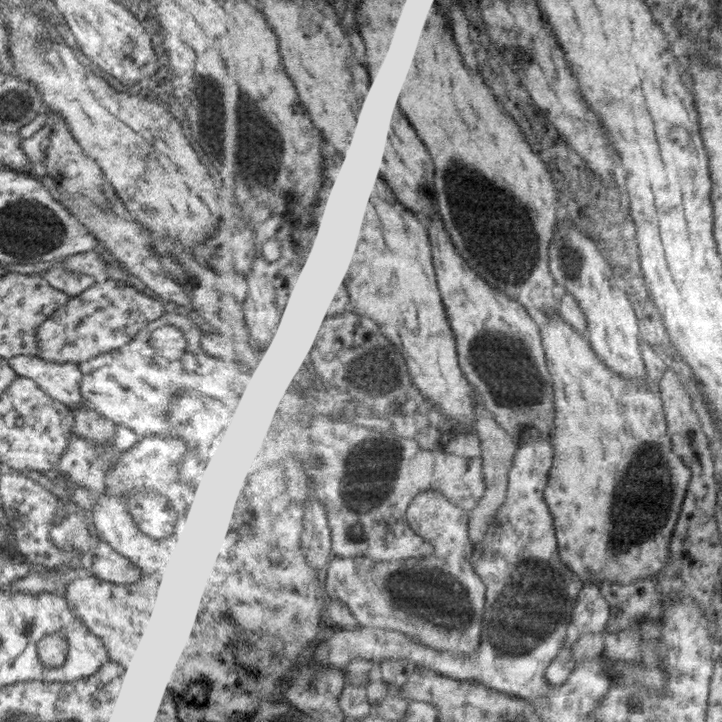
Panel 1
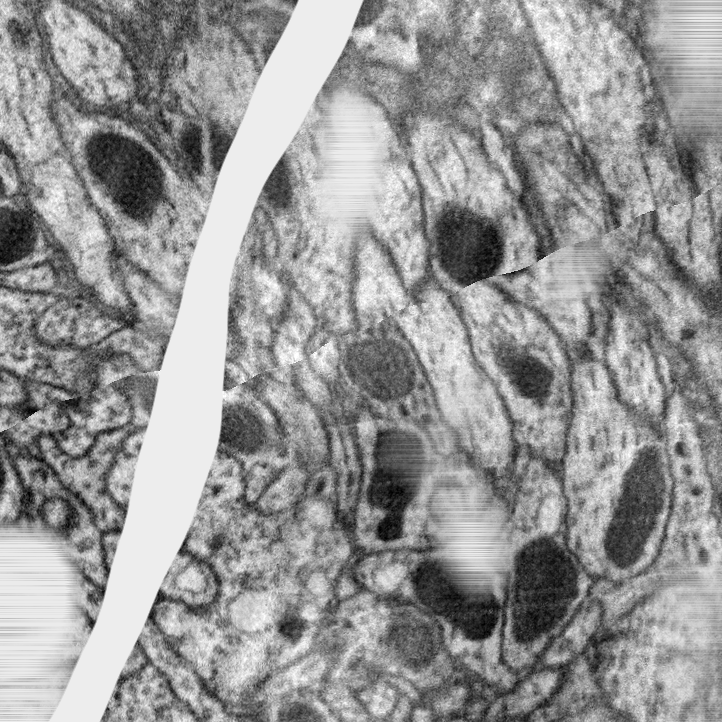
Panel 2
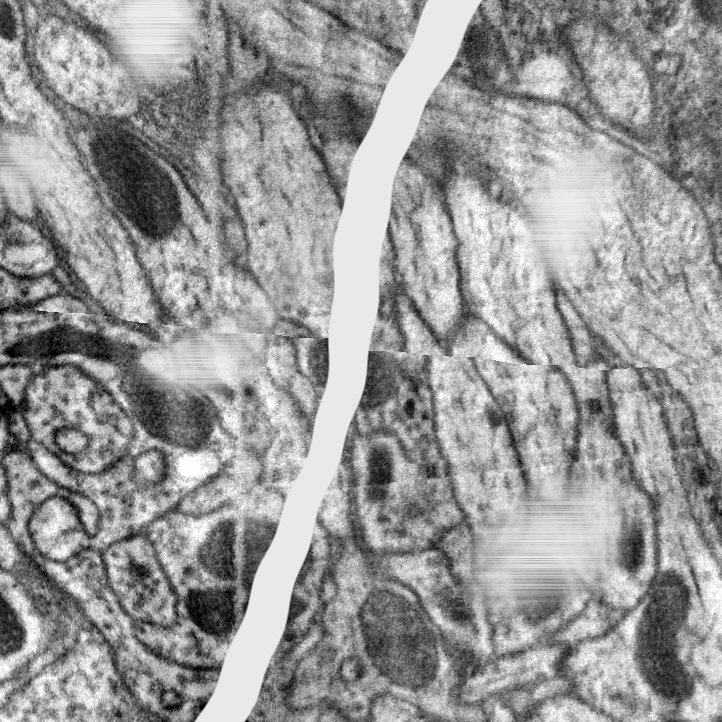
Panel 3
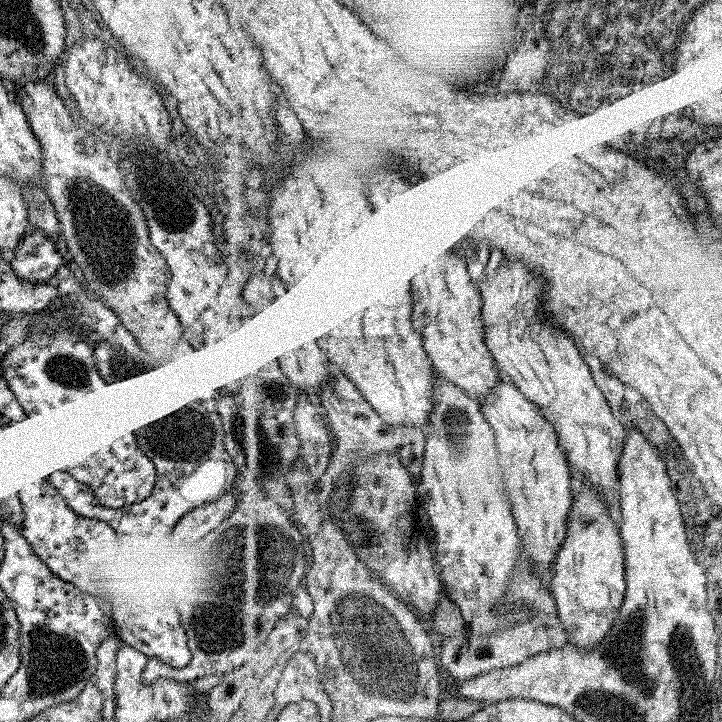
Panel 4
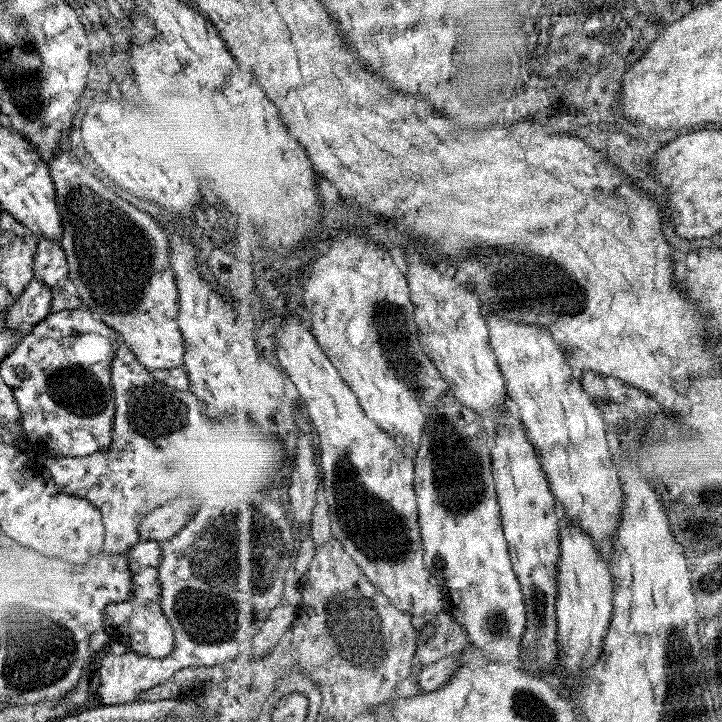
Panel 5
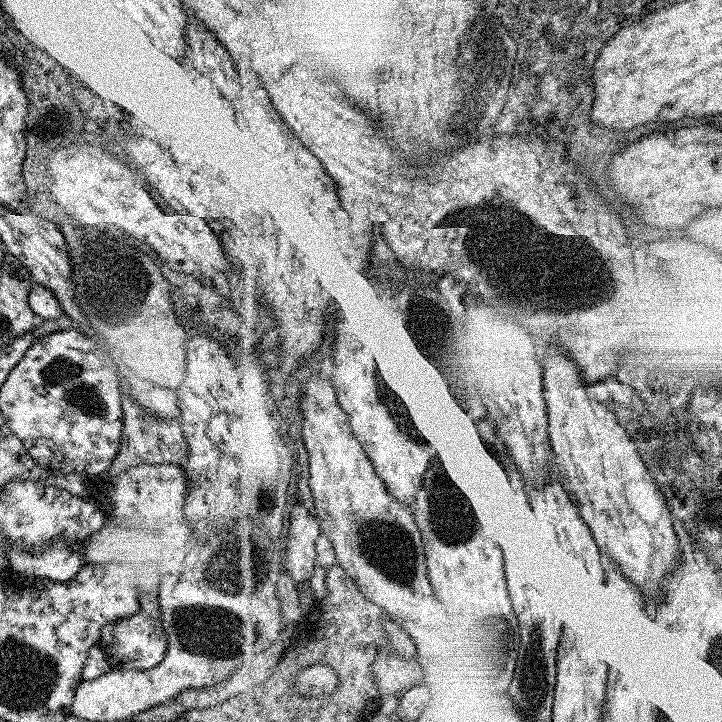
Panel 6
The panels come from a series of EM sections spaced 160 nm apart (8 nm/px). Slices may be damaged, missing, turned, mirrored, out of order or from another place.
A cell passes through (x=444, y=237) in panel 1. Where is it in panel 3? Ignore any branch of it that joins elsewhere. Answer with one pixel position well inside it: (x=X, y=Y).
(x=539, y=400)

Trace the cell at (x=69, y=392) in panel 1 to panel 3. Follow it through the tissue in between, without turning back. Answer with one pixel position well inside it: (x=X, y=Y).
(x=12, y=379)

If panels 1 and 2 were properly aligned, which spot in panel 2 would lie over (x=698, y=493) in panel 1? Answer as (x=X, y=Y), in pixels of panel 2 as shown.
(x=699, y=480)

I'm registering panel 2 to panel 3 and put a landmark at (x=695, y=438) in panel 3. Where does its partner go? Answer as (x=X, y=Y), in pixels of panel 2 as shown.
(x=697, y=430)

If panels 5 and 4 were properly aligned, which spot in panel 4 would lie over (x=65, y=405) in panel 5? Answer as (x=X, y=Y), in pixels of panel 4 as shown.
(x=53, y=383)

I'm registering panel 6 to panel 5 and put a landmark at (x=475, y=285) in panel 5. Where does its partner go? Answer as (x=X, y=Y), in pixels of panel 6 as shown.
(x=505, y=276)

